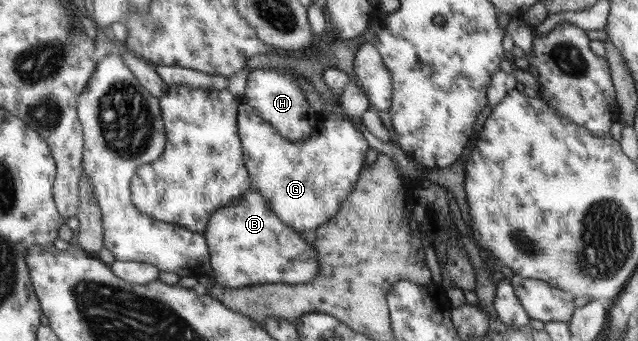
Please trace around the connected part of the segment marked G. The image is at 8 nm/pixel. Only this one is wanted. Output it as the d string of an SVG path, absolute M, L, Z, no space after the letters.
M239 102L238 128L239 136L242 138L243 157L246 159L247 170L253 183L252 189L262 195L268 207L288 227L300 234L322 227L336 215L340 210L339 205L354 189L363 169L366 152L370 148L362 132L340 113L327 113L322 121L316 123L314 132L308 139L293 142L285 138L260 113L254 113L251 105Z

